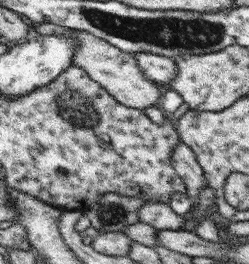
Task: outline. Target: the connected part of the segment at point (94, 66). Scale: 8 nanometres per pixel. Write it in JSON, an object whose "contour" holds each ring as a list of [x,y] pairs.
{"contour":[[[53,23],[37,24],[35,30],[38,34],[45,34],[46,36],[73,36],[75,50],[77,51],[74,51],[71,65],[85,69],[90,80],[97,81],[120,104],[143,112],[144,108],[154,106],[156,101],[161,100],[156,83],[142,74],[131,53],[116,48],[104,39],[100,40],[92,33],[62,28],[62,26],[56,26]]]}

